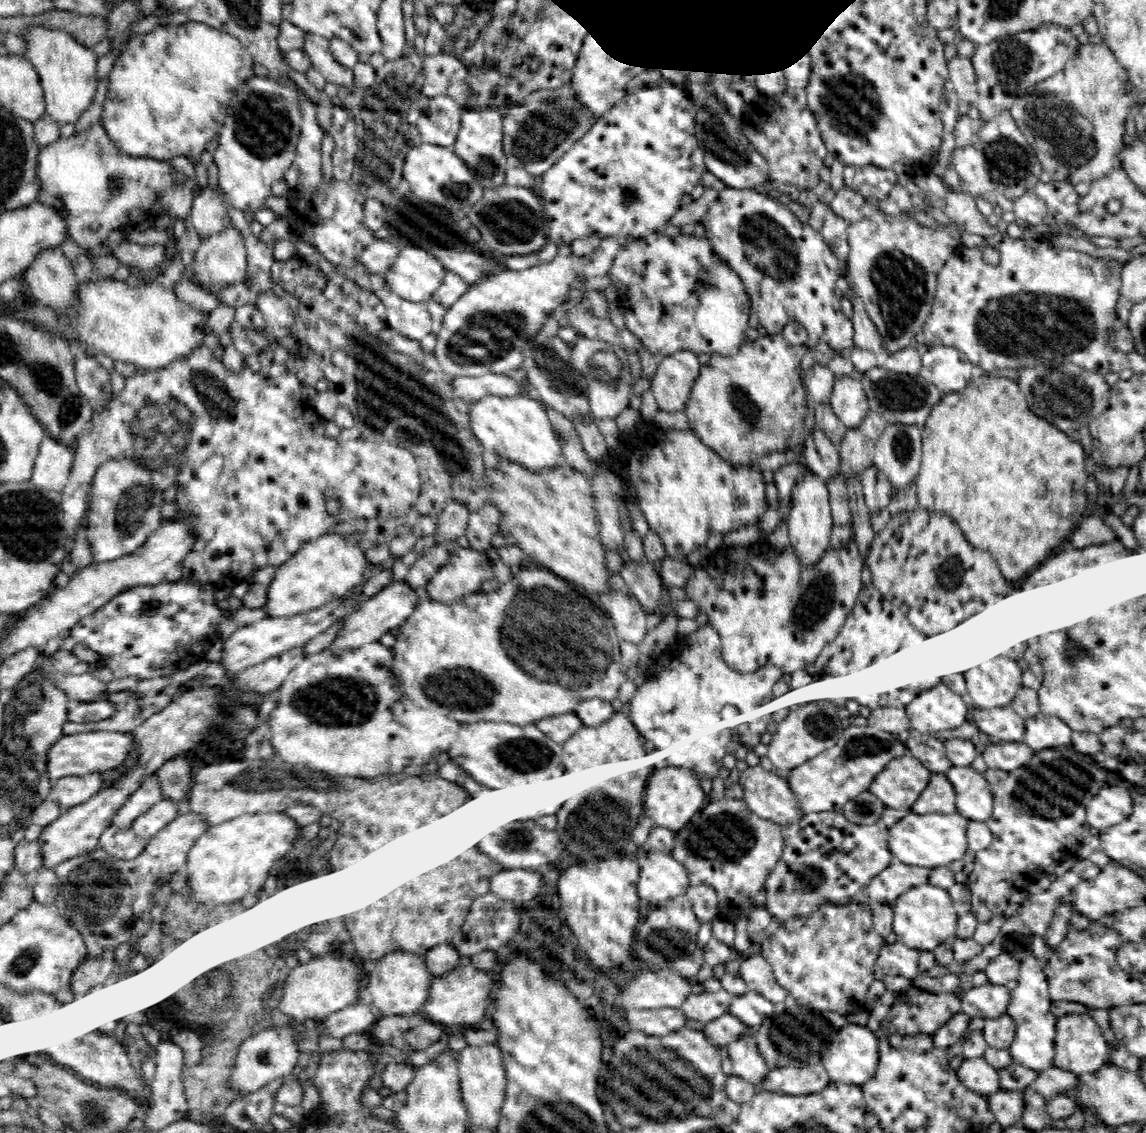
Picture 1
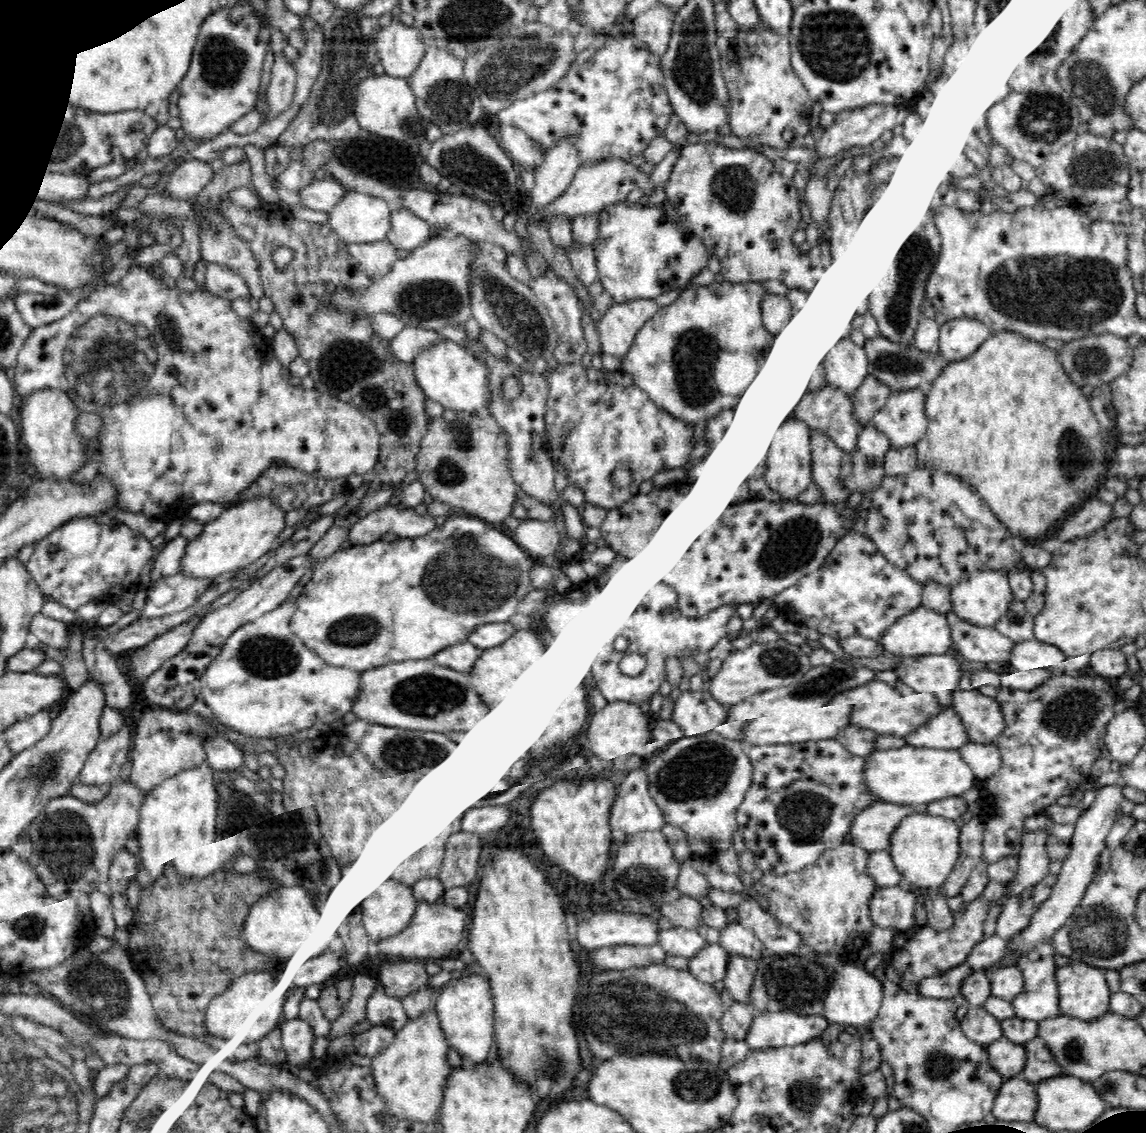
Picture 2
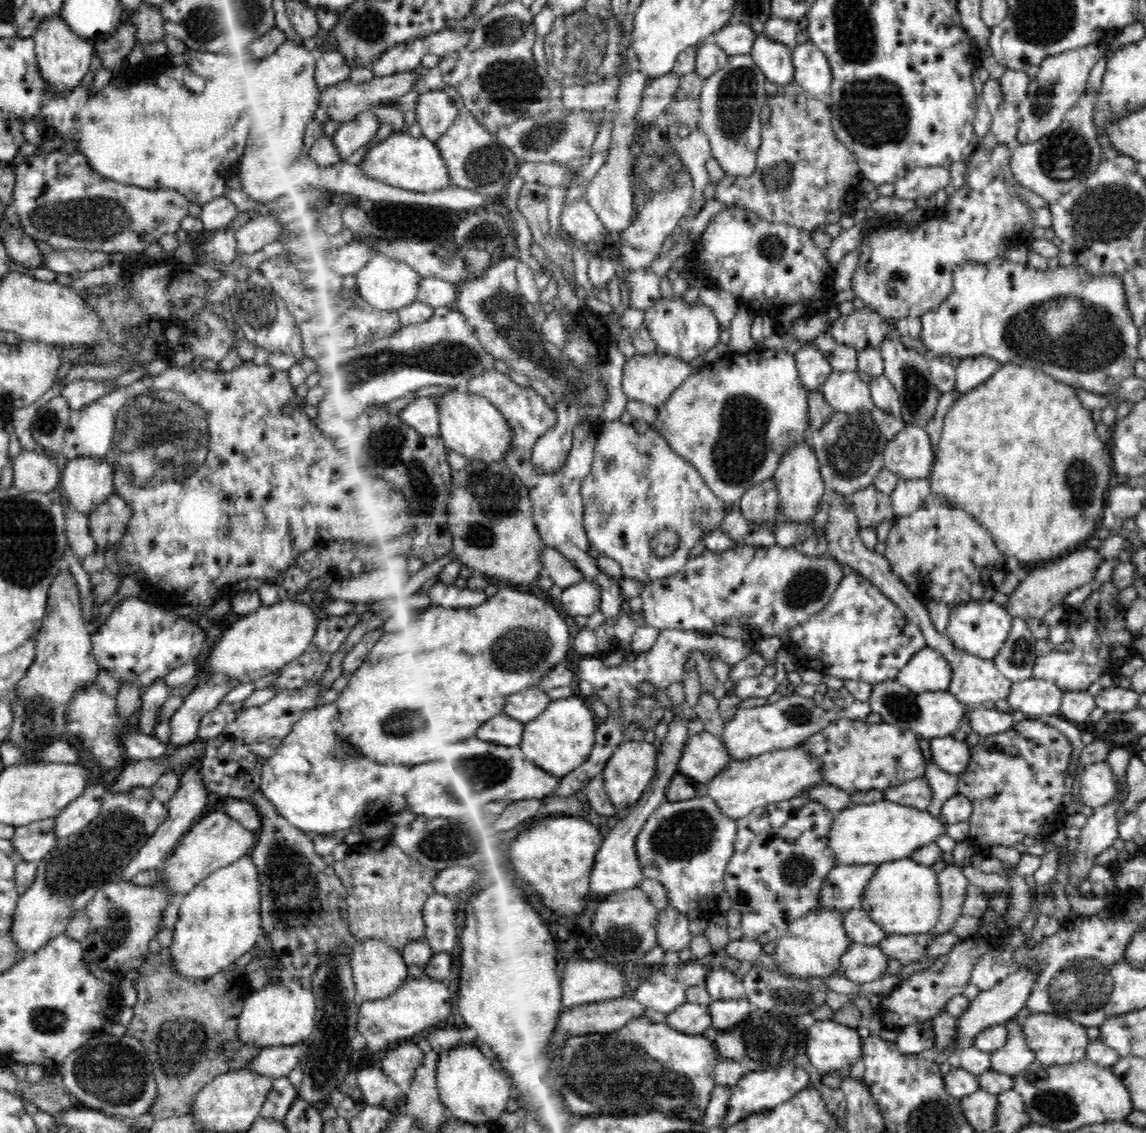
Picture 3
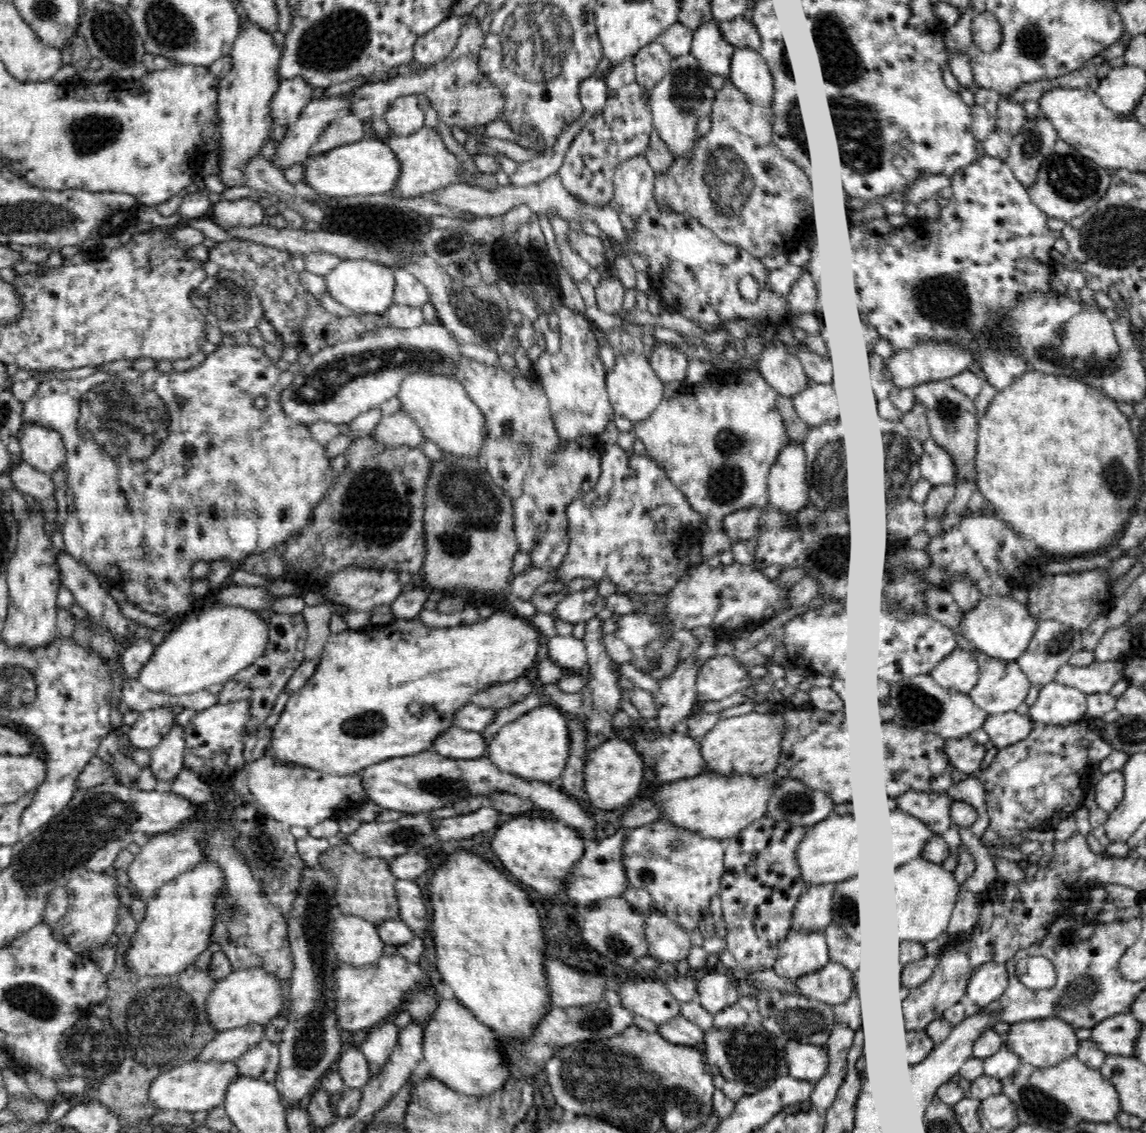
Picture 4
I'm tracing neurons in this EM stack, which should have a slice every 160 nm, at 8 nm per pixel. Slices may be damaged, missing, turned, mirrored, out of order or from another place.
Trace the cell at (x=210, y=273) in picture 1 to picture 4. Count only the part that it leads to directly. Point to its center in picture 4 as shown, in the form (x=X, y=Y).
(x=245, y=212)

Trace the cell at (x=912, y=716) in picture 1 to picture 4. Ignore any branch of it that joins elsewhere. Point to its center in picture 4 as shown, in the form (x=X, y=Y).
(x=959, y=673)

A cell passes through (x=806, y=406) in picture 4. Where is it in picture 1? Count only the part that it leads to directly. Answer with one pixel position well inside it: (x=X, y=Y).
(x=849, y=401)

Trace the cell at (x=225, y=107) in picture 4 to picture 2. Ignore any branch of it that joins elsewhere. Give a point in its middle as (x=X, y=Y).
(x=222, y=86)

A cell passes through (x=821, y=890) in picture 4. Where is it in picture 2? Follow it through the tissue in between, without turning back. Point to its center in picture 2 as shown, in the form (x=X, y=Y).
(x=872, y=829)

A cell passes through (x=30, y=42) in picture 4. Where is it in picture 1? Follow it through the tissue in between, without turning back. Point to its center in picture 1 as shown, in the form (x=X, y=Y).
(x=68, y=72)

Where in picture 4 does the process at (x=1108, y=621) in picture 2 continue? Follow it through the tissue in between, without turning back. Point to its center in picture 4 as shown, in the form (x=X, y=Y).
(x=1100, y=677)

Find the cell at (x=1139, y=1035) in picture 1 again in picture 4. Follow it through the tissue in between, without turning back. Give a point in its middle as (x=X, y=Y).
(x=1119, y=1035)

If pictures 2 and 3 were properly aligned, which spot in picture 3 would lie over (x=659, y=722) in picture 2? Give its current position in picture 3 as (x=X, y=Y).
(x=680, y=774)

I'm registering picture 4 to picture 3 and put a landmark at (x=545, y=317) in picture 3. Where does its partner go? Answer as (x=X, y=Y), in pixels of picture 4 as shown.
(x=536, y=331)

